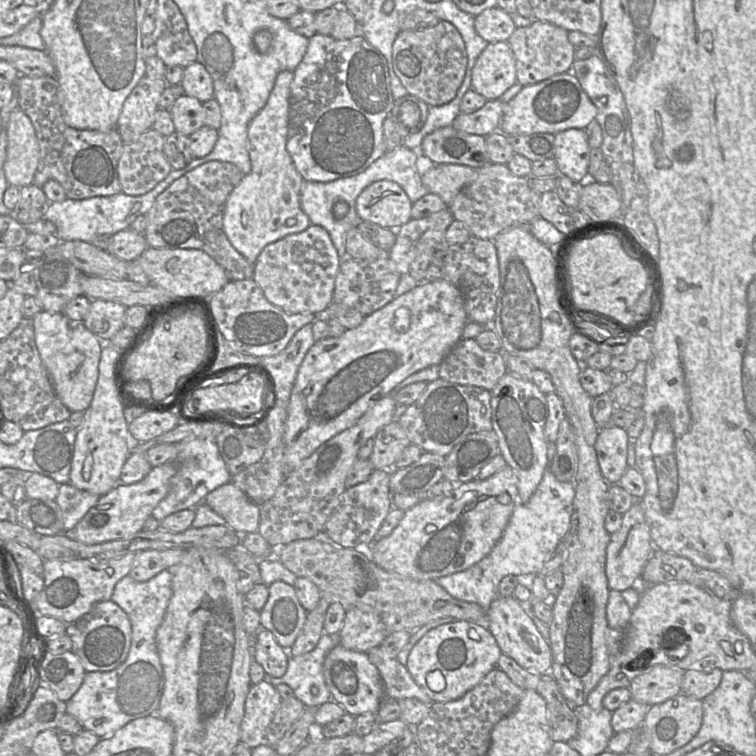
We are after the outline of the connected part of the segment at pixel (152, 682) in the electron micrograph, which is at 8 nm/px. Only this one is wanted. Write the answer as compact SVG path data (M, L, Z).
M165 569L145 582L134 580L127 575L119 580L111 600L128 615L132 625L131 647L126 660L117 668L107 672L86 672L78 691L66 702L66 713L75 717L85 730L96 734L100 739L114 734L130 721L156 714L164 692L165 676L156 645L156 634L164 620L172 596L172 573Z

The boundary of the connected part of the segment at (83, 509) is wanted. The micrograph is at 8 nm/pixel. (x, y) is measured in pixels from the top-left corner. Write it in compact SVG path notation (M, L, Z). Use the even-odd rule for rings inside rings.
M70 483L60 484L55 502L63 516L63 532L71 533L84 515L95 506L100 496L80 490Z

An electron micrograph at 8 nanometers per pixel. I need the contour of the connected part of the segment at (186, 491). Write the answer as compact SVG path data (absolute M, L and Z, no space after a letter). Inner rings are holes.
M184 438L178 443L171 444L175 444L178 451L175 461L177 472L171 479L168 494L155 507L152 516L160 522L178 511L195 509L196 515L192 527L226 525L226 520L203 502L207 494L232 480L232 475L226 467L215 439Z

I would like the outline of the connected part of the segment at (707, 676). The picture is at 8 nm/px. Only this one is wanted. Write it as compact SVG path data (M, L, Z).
M704 667L685 670L681 683L681 693L694 699L703 700L720 685L724 671L717 667L713 668L710 673L706 673L703 669Z

